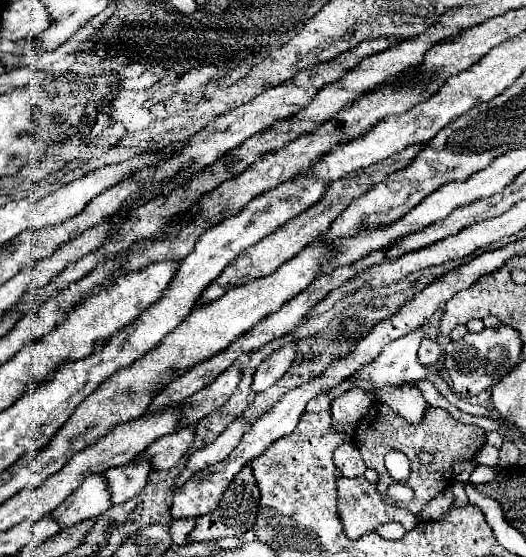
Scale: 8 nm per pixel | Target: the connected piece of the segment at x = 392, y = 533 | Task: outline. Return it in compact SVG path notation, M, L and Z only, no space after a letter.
M388 523L380 526L376 532L385 539L398 540L405 535L406 529L399 523Z

